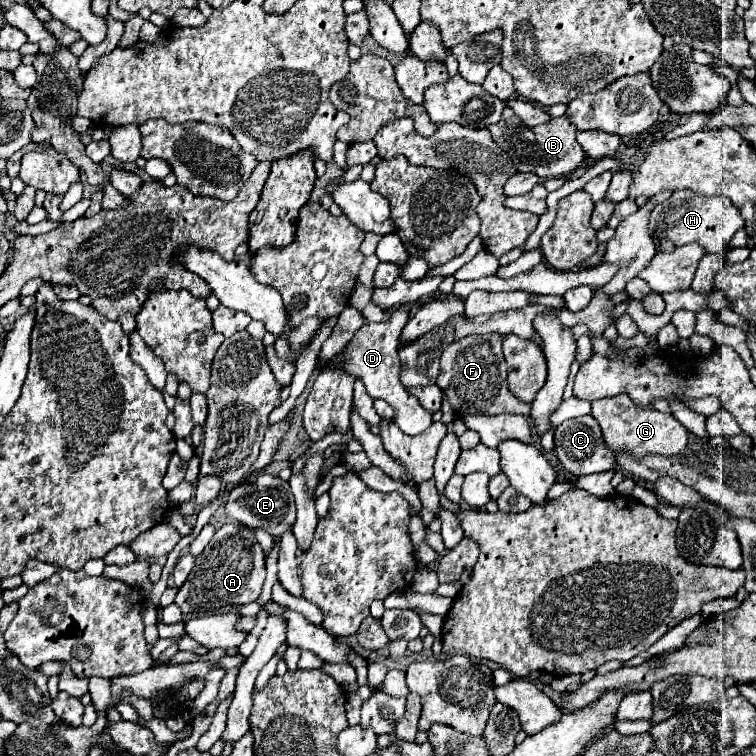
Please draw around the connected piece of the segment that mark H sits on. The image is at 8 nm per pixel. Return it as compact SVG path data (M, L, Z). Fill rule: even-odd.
M677 190L671 194L669 200L663 204L657 204L651 212L649 228L655 234L655 240L659 242L661 238L669 238L675 246L679 244L689 244L689 242L699 242L703 248L707 248L707 254L721 252L727 242L733 238L733 234L743 228L745 220L739 214L739 208L727 198L727 196L711 196L703 198L693 190Z

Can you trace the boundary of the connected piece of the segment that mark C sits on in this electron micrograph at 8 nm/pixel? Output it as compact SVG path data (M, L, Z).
M593 416L573 418L565 420L555 428L555 454L563 468L571 472L573 476L585 476L585 474L599 474L615 468L615 454L607 448L601 428Z

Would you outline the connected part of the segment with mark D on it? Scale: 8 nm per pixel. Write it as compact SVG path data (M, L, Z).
M397 310L385 322L379 322L379 324L367 322L367 324L363 324L353 334L353 338L347 342L347 346L333 360L317 360L317 368L323 370L327 366L337 366L337 368L343 368L353 378L359 378L365 384L371 398L381 398L381 400L385 400L387 404L391 404L395 408L395 412L397 412L395 424L403 432L413 436L413 434L419 434L425 428L429 428L433 424L433 420L431 420L431 412L427 412L419 404L419 400L413 394L409 394L405 390L405 386L399 382L401 364L399 364L399 354L397 354L397 338L399 338L403 326L407 324L407 320L409 320L409 312Z

